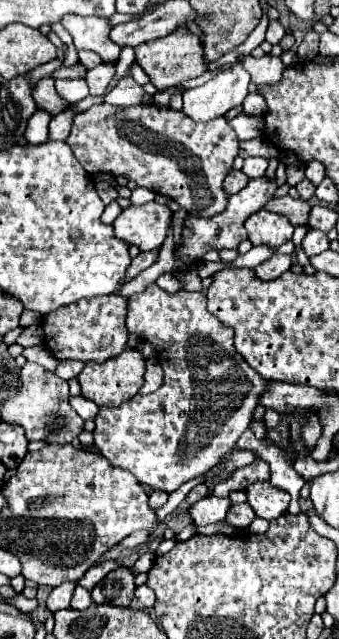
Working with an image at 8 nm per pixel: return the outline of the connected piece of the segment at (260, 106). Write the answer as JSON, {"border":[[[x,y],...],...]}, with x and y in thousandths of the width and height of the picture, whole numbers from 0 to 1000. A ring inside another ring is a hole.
{"border":[[[737,146],[714,161],[714,171],[726,180],[779,180],[791,167],[785,167],[785,155],[767,146]]]}

